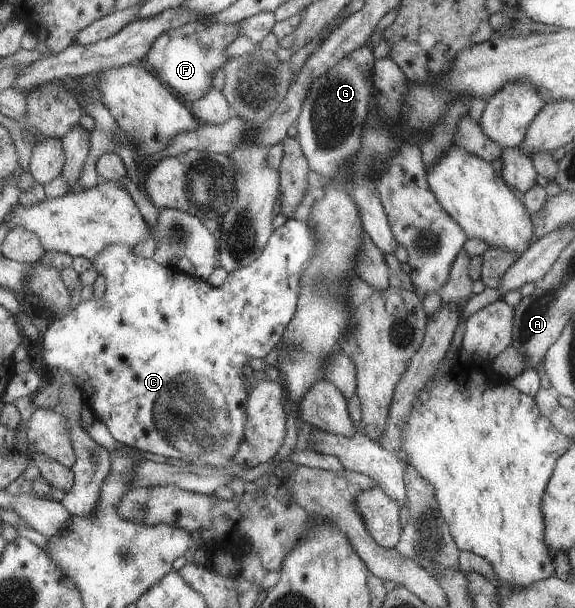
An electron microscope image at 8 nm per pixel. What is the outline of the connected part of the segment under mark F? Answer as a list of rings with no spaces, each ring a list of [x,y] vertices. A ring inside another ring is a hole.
[[[190,22],[186,26],[160,33],[150,43],[143,59],[150,65],[153,74],[164,80],[172,91],[176,91],[180,99],[192,102],[212,89],[212,79],[216,79],[216,71],[220,71],[221,66],[233,57],[228,55],[228,51],[232,51],[232,43],[236,43],[238,33],[238,22],[230,25]]]

